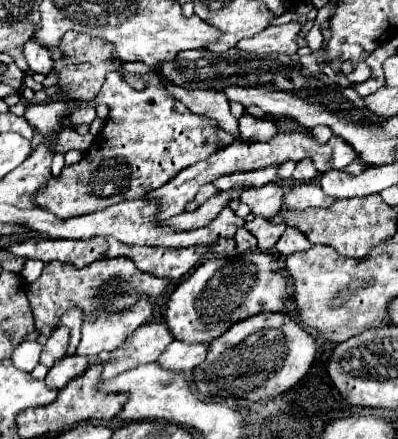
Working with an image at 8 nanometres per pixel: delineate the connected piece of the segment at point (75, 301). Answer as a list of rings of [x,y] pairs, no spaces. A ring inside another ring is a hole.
[[[116,257],[116,259],[100,259],[82,269],[60,261],[46,263],[42,275],[36,281],[26,285],[26,295],[30,299],[30,307],[34,313],[36,331],[48,337],[60,325],[60,317],[72,307],[82,309],[84,317],[96,311],[122,313],[134,307],[142,295],[146,295],[148,299],[158,299],[166,291],[166,287],[168,287],[168,279],[148,275],[138,267],[134,267],[130,259]]]

